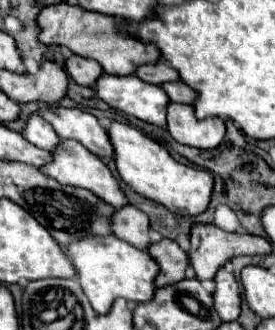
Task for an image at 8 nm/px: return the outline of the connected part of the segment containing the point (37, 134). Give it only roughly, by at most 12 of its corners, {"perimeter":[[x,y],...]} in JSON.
{"perimeter":[[29,115],[21,135],[51,151],[61,141],[39,115]]}

